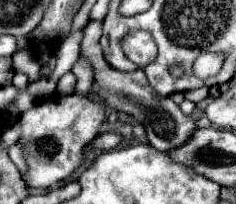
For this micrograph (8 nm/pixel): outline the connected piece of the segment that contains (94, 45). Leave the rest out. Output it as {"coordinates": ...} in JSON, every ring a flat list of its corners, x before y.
{"coordinates":[[89,20,87,26,83,28,83,40,81,40,79,56,87,58,93,66,93,82,97,84,95,98,99,102,103,102,105,106,109,106,111,110,129,114,133,120,143,124,145,132,147,132,147,138,149,138,149,144,153,148,159,148,161,152,167,152,167,150,183,144,187,140,187,136,193,132,195,122,189,116,185,116,181,112,181,108,169,96,159,96,151,88,151,84,147,82,147,76,141,70,119,72,119,70,111,68,101,54,99,38,101,38,101,22,99,20]]}

